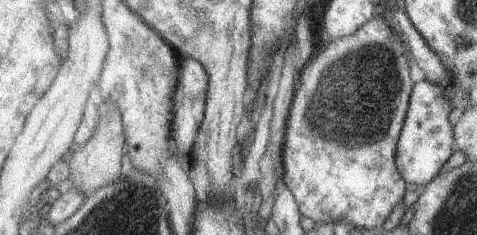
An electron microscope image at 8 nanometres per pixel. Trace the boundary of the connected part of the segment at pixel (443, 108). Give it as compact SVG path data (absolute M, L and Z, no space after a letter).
M422 80L413 83L407 113L396 143L395 167L406 184L426 185L436 178L444 163L454 153L455 141L450 122L450 108L442 98L444 89Z

